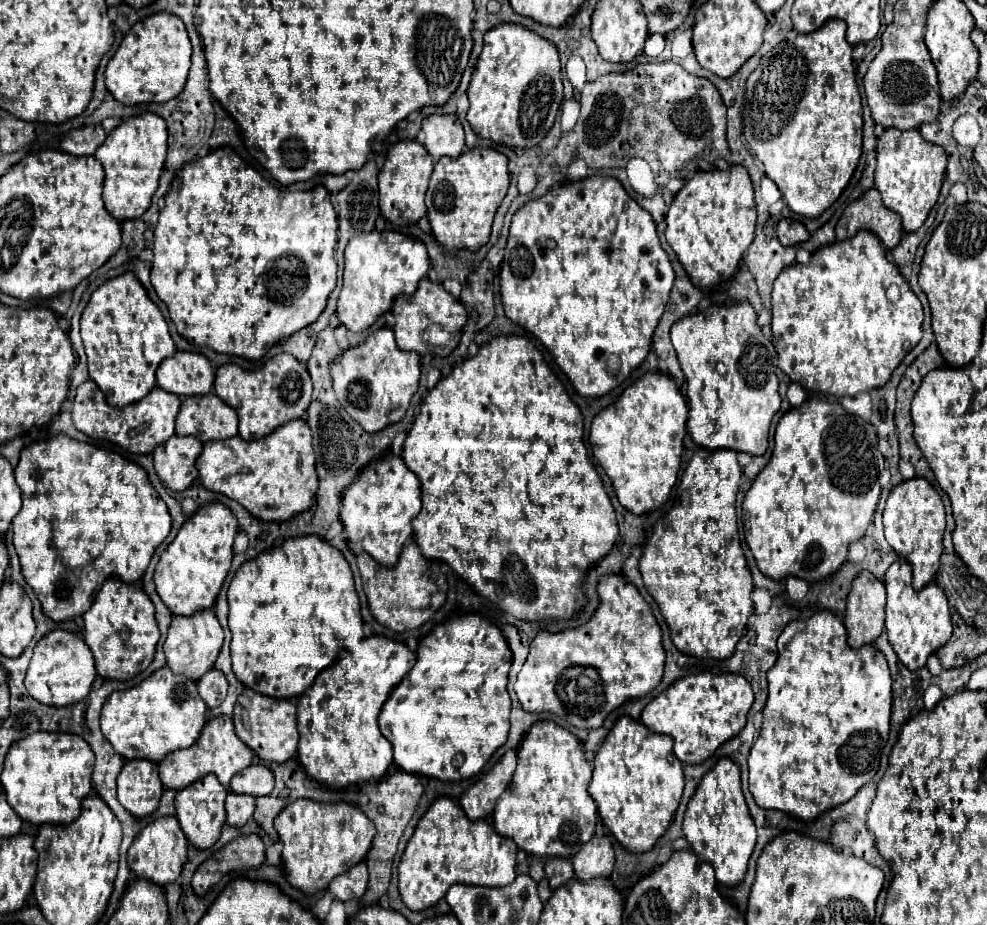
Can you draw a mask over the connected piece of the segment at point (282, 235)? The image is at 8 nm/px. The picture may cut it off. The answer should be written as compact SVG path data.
M221 146L211 150L207 156L191 160L185 164L171 188L165 196L165 208L159 212L159 222L155 226L155 240L153 240L153 268L151 268L151 284L157 296L167 304L169 318L173 320L177 332L197 346L213 348L215 352L235 354L243 358L257 360L261 358L275 342L291 336L293 332L309 326L317 320L317 316L325 310L327 298L335 288L337 280L337 262L335 262L335 244L337 244L337 212L329 200L329 192L325 186L315 186L311 190L281 190L271 186L256 169L248 168L247 163L229 146Z

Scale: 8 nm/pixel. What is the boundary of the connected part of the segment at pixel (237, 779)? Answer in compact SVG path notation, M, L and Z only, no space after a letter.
M251 764L231 780L231 790L249 796L267 796L273 790L273 772L263 764Z

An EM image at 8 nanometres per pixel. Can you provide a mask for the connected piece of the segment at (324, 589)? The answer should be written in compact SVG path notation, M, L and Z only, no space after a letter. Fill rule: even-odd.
M301 536L301 538L289 538L285 540L279 548L273 550L265 550L261 552L261 556L247 560L237 574L231 580L229 592L227 592L227 600L229 600L229 630L233 634L231 640L231 660L233 660L233 672L235 676L247 686L253 688L255 692L273 696L273 698L297 698L301 696L315 680L315 676L325 670L327 666L331 666L337 658L341 650L349 650L355 642L363 640L363 620L361 620L361 606L359 606L359 596L355 590L355 582L353 582L353 572L345 560L345 556L331 546L329 542L321 540L319 536Z

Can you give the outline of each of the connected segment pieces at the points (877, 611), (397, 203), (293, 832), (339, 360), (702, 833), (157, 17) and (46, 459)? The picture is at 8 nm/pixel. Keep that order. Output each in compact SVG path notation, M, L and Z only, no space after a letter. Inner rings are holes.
M861 572L853 580L851 592L847 596L847 614L845 614L845 626L849 632L849 646L861 648L863 644L871 644L877 640L877 636L883 632L885 624L885 586L879 578L875 578L871 572Z
M401 140L395 146L391 146L385 164L379 172L379 206L381 206L381 214L389 222L397 226L413 224L427 212L425 192L429 186L431 170L433 170L433 160L421 142Z
M299 798L285 806L275 820L275 830L283 842L287 880L305 894L325 890L335 876L363 862L375 836L373 822L361 808L347 802L315 802L309 798Z
M379 328L365 342L343 350L329 366L329 372L337 400L367 432L379 432L405 416L421 376L419 354L399 350L391 328Z
M727 756L721 758L711 772L703 776L693 798L687 804L683 834L691 844L693 852L701 856L707 864L713 864L715 876L719 882L727 886L735 886L743 880L749 856L755 848L757 832L753 818L749 816L749 808L745 804L739 780L739 768Z
M157 12L137 22L123 38L121 46L105 68L107 90L123 104L167 102L175 98L187 80L191 66L191 42L181 18Z
M65 434L23 448L15 480L23 494L23 506L11 522L13 544L27 584L39 598L43 612L55 622L83 614L107 578L137 582L145 574L155 548L171 530L171 514L139 464Z

